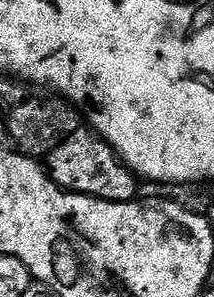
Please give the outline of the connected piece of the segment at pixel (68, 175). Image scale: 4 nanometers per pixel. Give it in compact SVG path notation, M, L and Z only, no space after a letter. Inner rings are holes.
M92 129L76 130L59 148L46 154L43 165L49 172L49 179L60 190L71 194L85 194L89 198L102 198L105 202L131 202L138 197L139 179L128 166Z

